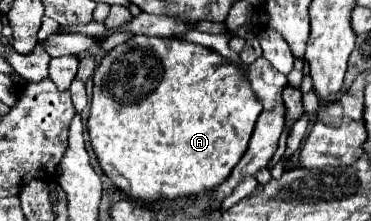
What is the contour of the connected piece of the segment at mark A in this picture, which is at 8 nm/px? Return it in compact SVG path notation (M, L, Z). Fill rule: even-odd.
M134 35L126 43L114 47L110 53L106 53L94 71L94 89L92 89L92 107L88 117L88 135L92 149L98 157L98 163L102 171L114 181L116 187L120 187L126 195L140 199L144 203L158 201L158 199L176 199L192 193L202 193L208 189L214 189L222 185L230 171L238 165L238 159L246 153L250 135L254 131L254 123L262 111L262 103L254 95L250 81L246 79L246 71L234 63L228 63L222 55L218 55L212 49L206 49L202 45L184 41L184 39L162 39L162 37L148 37L148 35Z

